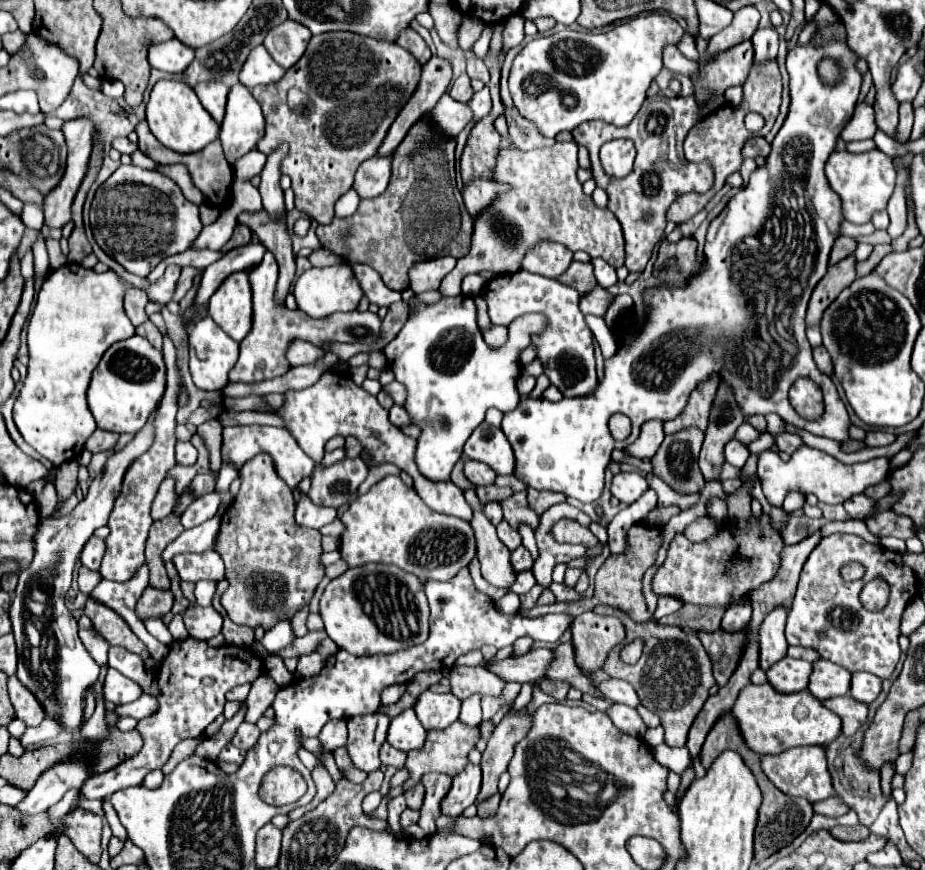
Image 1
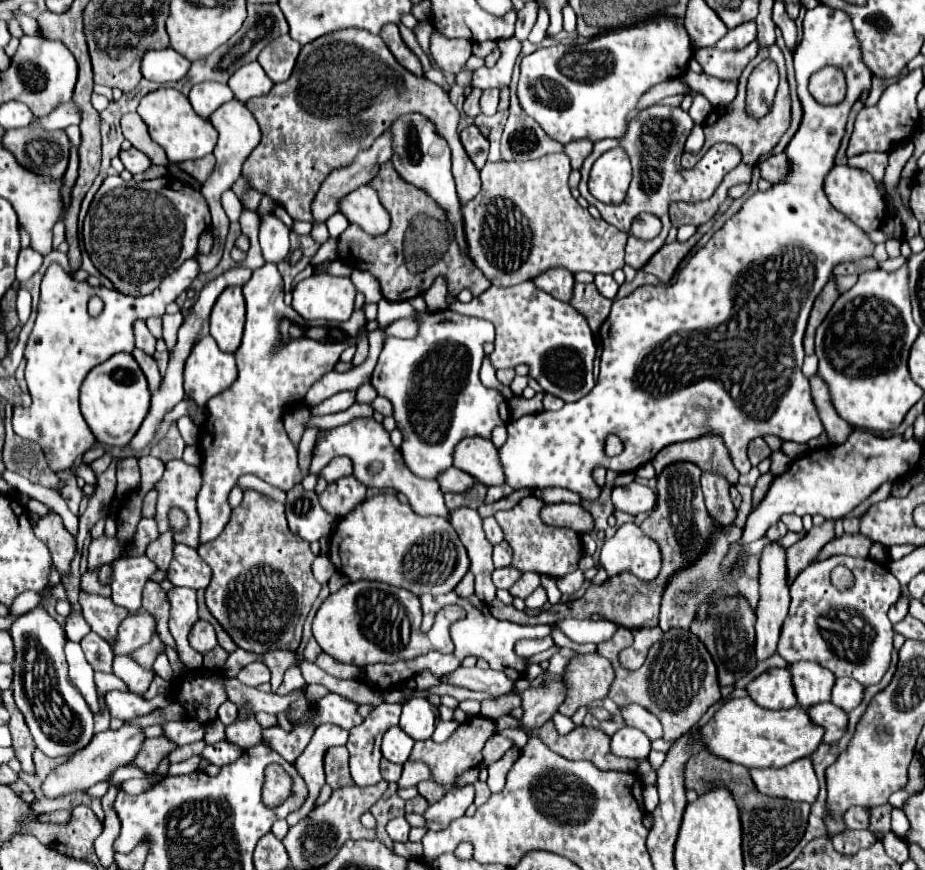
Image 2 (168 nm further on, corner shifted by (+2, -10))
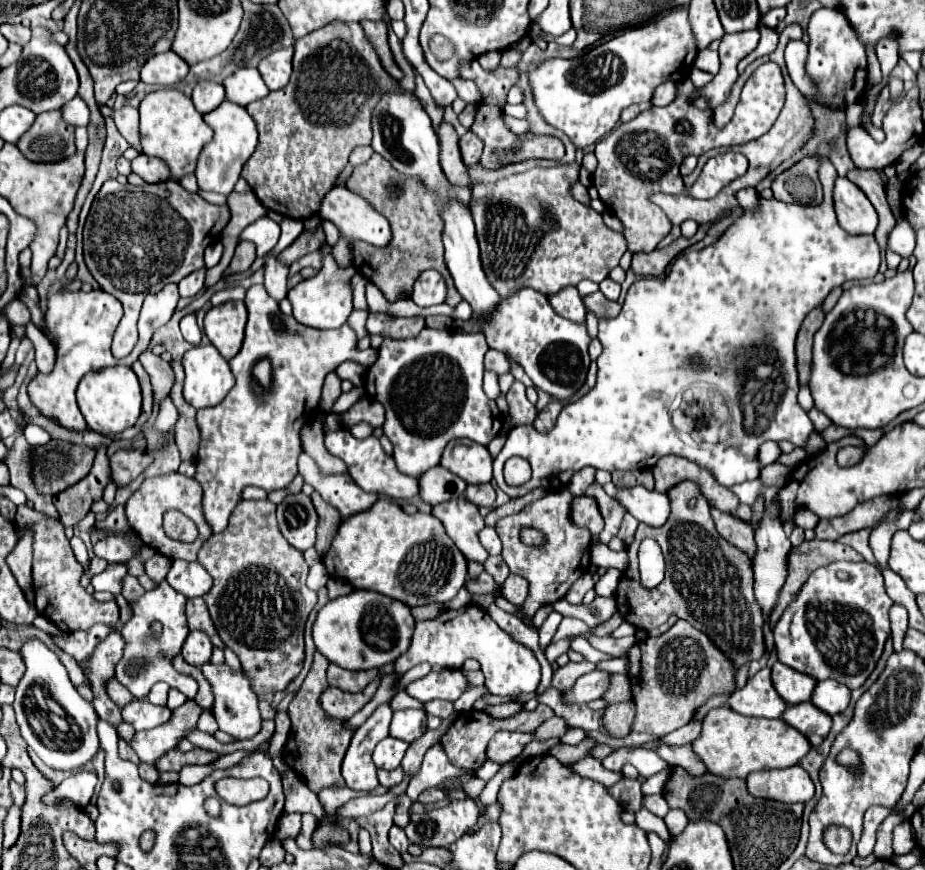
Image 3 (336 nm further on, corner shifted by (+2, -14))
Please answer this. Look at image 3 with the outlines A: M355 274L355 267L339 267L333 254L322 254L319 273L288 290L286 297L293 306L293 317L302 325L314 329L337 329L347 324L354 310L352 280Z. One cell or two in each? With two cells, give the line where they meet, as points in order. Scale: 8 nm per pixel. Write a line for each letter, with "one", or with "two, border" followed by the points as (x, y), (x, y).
A: one

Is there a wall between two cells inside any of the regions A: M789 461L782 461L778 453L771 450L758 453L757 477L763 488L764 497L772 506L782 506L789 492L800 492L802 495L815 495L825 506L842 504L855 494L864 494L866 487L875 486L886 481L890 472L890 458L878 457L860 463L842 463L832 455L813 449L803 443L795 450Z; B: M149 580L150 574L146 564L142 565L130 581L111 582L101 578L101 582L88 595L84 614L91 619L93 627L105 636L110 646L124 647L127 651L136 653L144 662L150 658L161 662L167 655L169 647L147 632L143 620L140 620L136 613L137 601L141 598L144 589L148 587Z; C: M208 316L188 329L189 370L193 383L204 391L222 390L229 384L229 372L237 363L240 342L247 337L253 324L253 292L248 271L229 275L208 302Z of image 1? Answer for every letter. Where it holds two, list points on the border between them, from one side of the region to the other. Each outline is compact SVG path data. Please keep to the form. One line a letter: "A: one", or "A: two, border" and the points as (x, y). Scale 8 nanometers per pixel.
A: one
B: two, border (88, 600), (92, 599), (113, 610), (144, 644), (151, 657)
C: two, border (208, 316), (224, 330), (239, 342)

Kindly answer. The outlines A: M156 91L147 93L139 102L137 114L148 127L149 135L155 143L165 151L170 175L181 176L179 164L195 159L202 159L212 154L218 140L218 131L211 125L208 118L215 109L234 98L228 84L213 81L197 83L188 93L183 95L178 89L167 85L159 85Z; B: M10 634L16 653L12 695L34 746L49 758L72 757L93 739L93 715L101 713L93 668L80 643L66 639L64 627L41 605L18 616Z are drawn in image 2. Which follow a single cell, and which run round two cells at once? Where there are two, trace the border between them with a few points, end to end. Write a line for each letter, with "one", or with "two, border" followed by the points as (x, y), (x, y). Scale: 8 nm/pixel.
A: two, border (188, 96), (188, 101), (192, 108), (207, 119)
B: two, border (66, 639), (63, 650), (68, 677), (93, 714)

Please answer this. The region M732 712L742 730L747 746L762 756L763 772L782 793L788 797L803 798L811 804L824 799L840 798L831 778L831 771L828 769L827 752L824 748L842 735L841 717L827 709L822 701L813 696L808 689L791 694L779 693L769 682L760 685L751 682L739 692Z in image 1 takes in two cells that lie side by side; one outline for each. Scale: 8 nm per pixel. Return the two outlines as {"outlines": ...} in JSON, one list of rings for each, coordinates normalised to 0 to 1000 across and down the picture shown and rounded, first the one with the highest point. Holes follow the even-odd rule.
{"outlines":[[[[831,784],[803,790],[791,813],[792,822],[808,857],[821,868],[842,868],[865,857],[896,856],[910,845],[909,824],[898,818],[874,792],[861,797],[842,797]]],[[[890,857],[857,859],[842,868],[826,868],[823,882],[834,900],[852,916],[865,916],[877,924],[891,918],[908,917],[898,894],[898,886],[895,884],[894,864]]]]}

